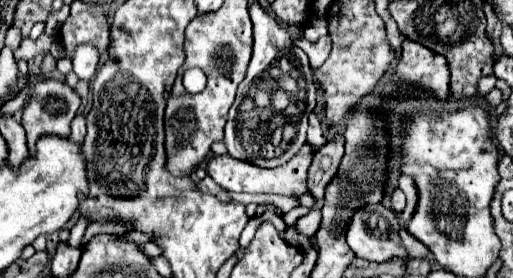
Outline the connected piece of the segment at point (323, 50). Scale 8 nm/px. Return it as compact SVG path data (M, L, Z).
M329 34L322 36L318 42L312 44L308 42L305 38L301 38L292 43L292 45L297 46L304 50L309 58L311 68L316 70L319 68L326 58L328 58L332 49L332 40Z

